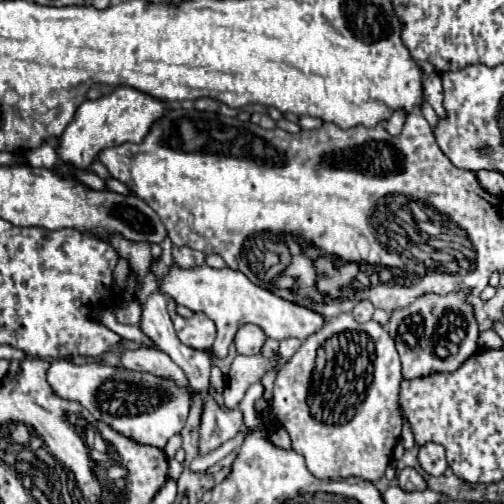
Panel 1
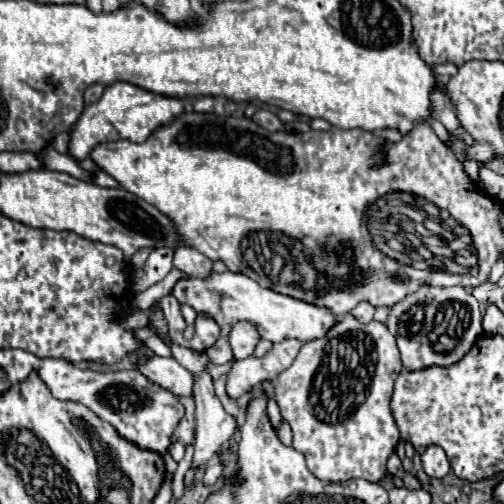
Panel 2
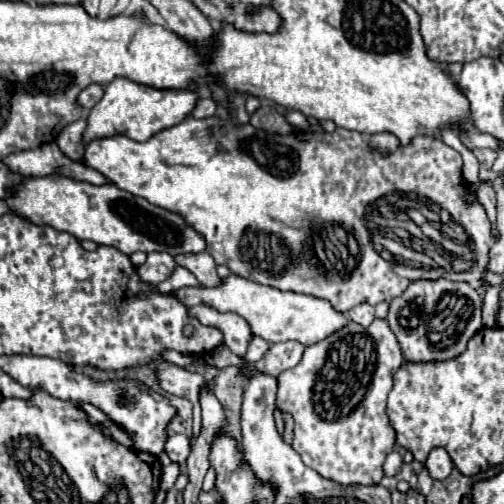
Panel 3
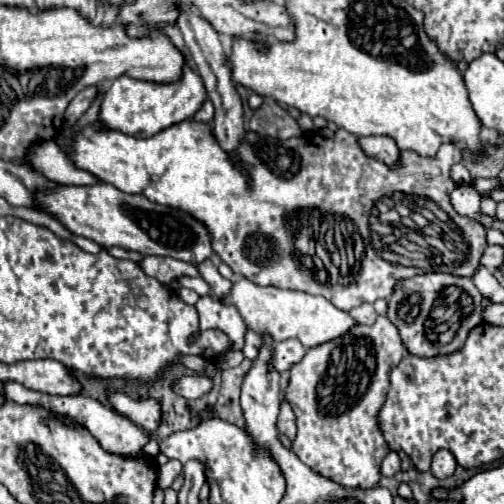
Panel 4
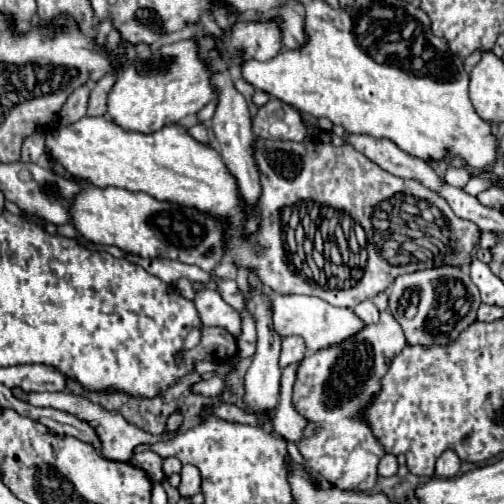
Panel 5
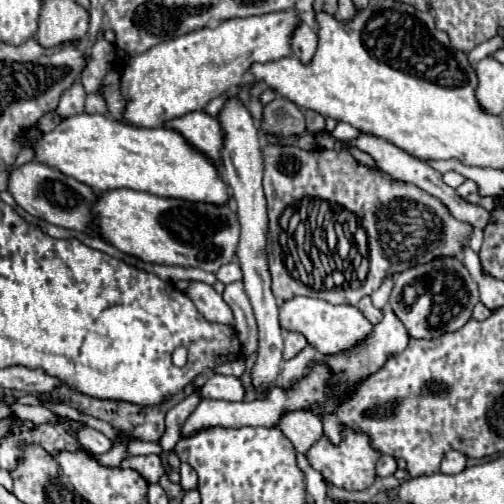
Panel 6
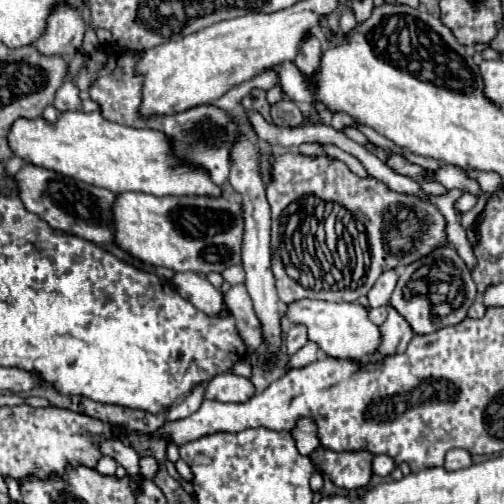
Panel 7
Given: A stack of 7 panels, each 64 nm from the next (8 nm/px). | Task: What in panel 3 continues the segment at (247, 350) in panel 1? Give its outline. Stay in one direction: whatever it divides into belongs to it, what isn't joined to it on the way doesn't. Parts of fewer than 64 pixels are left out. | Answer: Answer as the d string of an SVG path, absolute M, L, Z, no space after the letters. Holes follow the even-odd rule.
M198 304L190 308L190 314L198 318L204 326L214 326L224 334L224 344L238 356L246 354L248 342L252 338L252 330L248 322L234 312L216 312L216 308L208 308L208 304Z

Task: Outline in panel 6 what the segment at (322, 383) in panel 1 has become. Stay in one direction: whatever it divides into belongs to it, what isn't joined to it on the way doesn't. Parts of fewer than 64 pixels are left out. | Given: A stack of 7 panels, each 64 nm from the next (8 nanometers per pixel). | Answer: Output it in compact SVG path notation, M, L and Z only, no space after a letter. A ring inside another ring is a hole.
M386 306L386 308L384 308L384 318L382 318L382 322L374 326L374 332L372 332L360 346L356 346L356 348L352 348L350 352L344 352L344 354L328 356L328 358L324 358L324 360L314 360L314 362L324 362L324 364L328 364L330 370L332 370L332 378L330 378L330 388L328 388L328 400L326 400L326 404L322 404L322 406L312 406L312 412L314 412L314 414L332 412L332 410L334 410L334 400L338 400L338 398L350 394L350 392L354 390L354 386L356 386L362 378L374 374L390 356L400 354L400 352L408 346L408 340L410 340L408 330L404 328L404 324L400 324L400 318L392 312L392 308ZM344 430L342 432L342 442L338 446L330 444L328 438L322 438L320 442L316 442L310 448L306 458L308 458L310 466L314 470L318 470L324 476L324 480L332 482L334 486L344 488L344 490L364 490L376 478L376 470L374 468L376 468L376 460L380 458L380 452L370 448L370 442L368 442L366 434L356 434L356 432Z

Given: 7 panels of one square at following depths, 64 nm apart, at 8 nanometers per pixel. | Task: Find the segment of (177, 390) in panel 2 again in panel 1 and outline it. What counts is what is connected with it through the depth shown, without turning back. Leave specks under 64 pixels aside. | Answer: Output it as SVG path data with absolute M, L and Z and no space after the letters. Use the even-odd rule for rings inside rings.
M140 348L140 350L126 350L122 356L122 366L138 372L148 372L160 376L164 380L172 380L180 388L188 388L188 378L184 376L182 368L172 362L172 358L160 350Z

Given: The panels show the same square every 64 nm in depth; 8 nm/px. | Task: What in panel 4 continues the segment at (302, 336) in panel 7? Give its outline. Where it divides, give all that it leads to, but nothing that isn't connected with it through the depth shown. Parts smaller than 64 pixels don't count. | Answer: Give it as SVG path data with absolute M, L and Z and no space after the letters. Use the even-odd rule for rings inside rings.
M284 340L276 344L272 364L278 372L286 372L294 364L298 364L304 358L304 354L306 354L306 348L300 344L300 340Z

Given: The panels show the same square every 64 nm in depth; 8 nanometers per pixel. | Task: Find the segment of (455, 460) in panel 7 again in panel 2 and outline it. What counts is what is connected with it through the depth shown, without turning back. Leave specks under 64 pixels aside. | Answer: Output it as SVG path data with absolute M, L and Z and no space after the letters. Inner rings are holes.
M428 446L428 450L422 454L422 466L430 478L444 478L450 472L446 452L440 446Z

